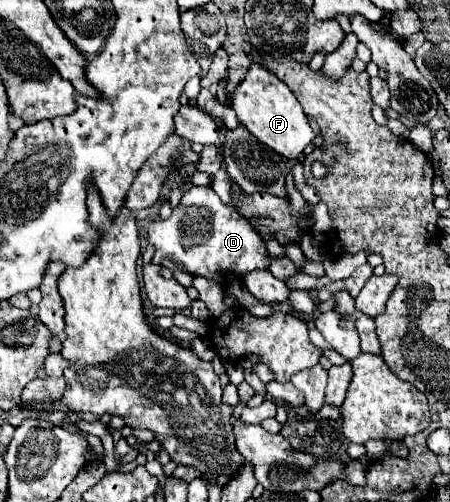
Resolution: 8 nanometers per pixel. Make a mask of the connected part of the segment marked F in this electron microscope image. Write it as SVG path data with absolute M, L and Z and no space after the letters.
M254 62L236 92L232 94L232 108L238 116L238 120L268 148L278 152L280 156L292 160L302 154L302 150L312 142L316 136L310 128L306 114L296 100L294 92L280 80L276 74L266 70L262 64Z

